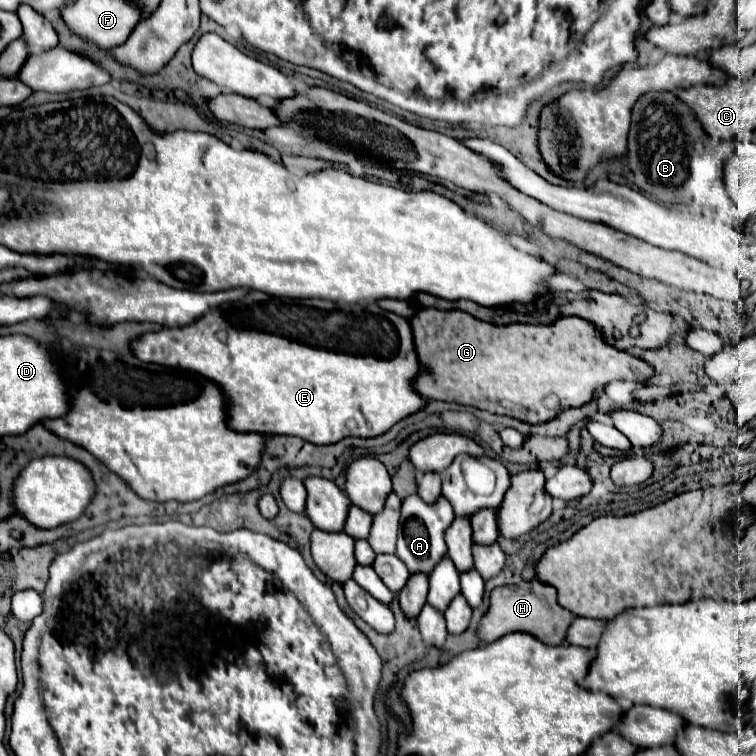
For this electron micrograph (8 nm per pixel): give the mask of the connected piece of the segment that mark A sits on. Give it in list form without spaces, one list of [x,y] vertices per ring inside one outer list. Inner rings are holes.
[[[418,494],[406,496],[402,500],[400,508],[400,532],[398,532],[398,548],[396,556],[408,566],[412,574],[416,572],[426,572],[430,574],[436,562],[446,554],[446,542],[444,542],[444,532],[454,520],[454,510],[450,502],[440,496],[434,504],[426,504]]]

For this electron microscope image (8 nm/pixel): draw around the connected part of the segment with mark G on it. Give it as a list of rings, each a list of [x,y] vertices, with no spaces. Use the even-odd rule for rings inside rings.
[[[422,308],[412,316],[410,326],[418,362],[422,366],[418,378],[414,380],[414,390],[422,398],[458,402],[464,406],[488,410],[492,414],[512,416],[530,424],[546,422],[560,410],[584,406],[586,402],[592,400],[592,390],[596,390],[596,386],[606,386],[614,380],[644,382],[654,374],[652,366],[648,366],[644,360],[608,346],[600,338],[596,326],[580,318],[558,318],[548,326],[534,326],[534,324],[496,326],[472,318],[462,310],[442,312],[436,308]],[[550,398],[558,400],[558,408],[548,408]]]

